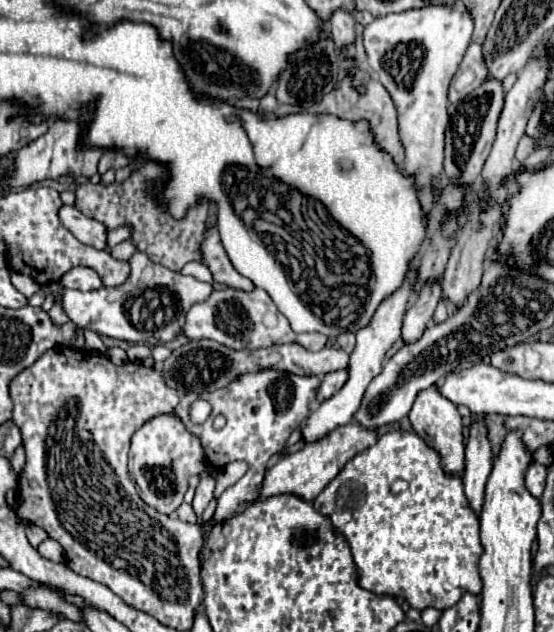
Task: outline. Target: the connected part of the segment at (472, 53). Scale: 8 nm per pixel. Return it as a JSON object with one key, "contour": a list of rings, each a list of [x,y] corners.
{"contour":[[[470,43],[468,51],[450,83],[450,101],[458,101],[458,99],[466,97],[470,91],[476,89],[476,81],[480,87],[486,79],[488,79],[488,67],[484,63],[482,45]]]}

